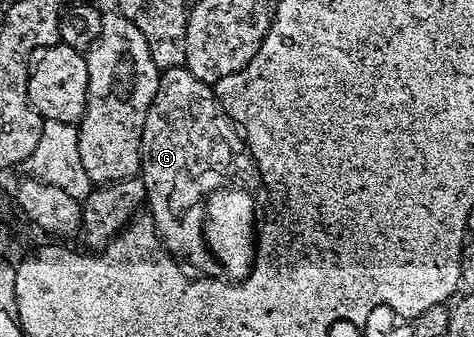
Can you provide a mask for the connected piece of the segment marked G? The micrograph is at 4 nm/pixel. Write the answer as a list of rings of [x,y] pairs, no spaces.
[[[186,66],[166,68],[161,71],[160,85],[154,94],[154,102],[146,114],[140,139],[139,175],[146,186],[148,195],[146,204],[149,209],[152,207],[150,215],[164,247],[199,271],[212,275],[217,274],[217,271],[204,237],[206,219],[204,204],[206,208],[210,194],[217,191],[227,181],[224,179],[231,174],[232,152],[236,156],[245,155],[246,145],[241,136],[239,127],[233,124],[231,118],[220,107],[220,99],[216,97],[213,85],[194,78],[194,74],[190,74]]]

